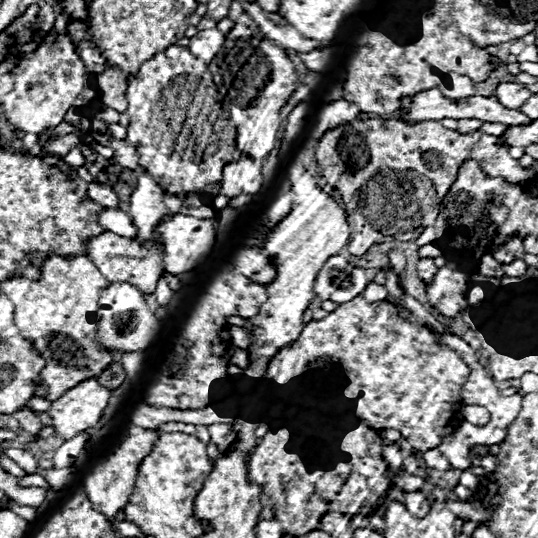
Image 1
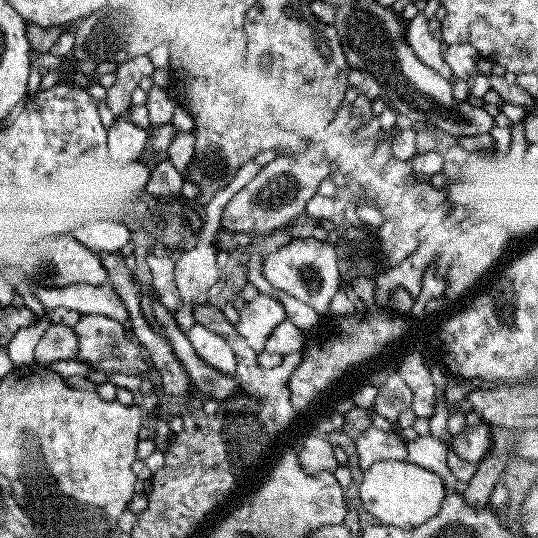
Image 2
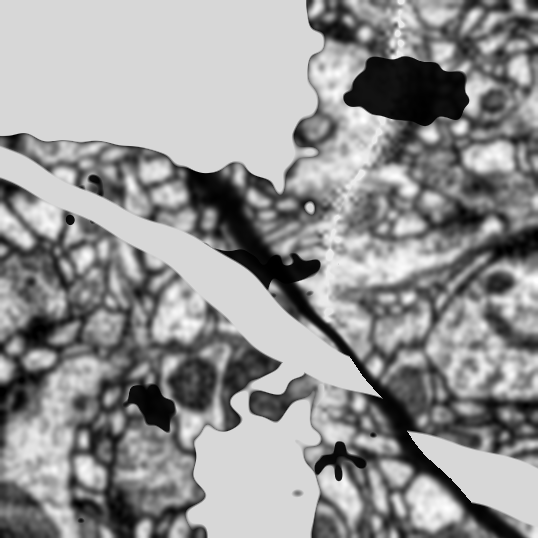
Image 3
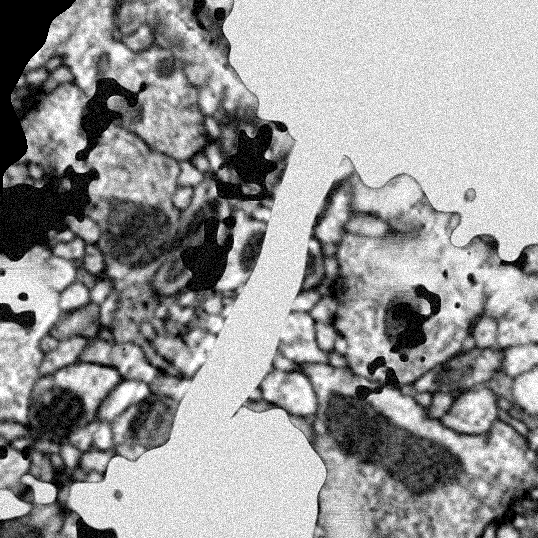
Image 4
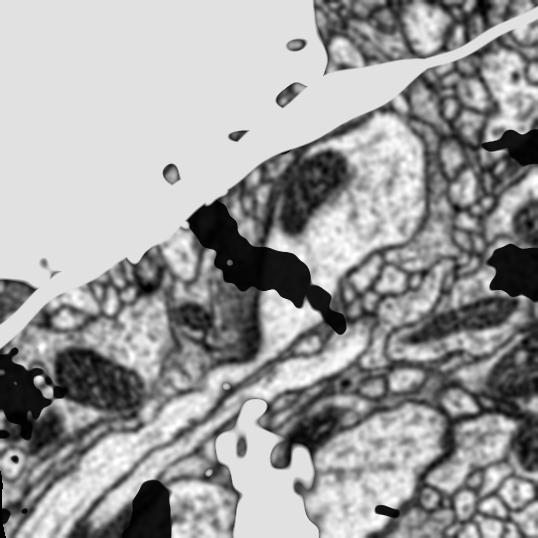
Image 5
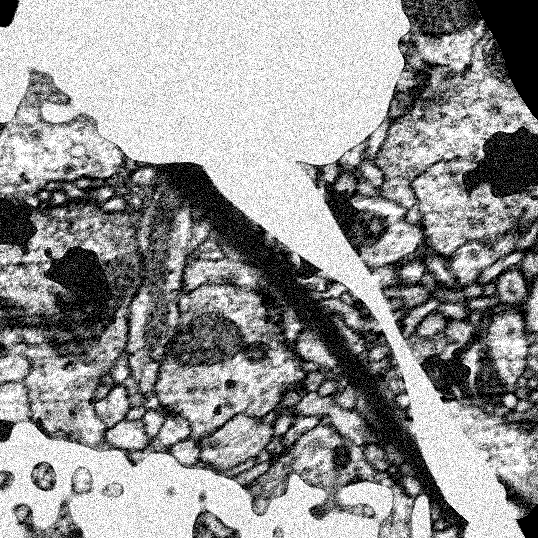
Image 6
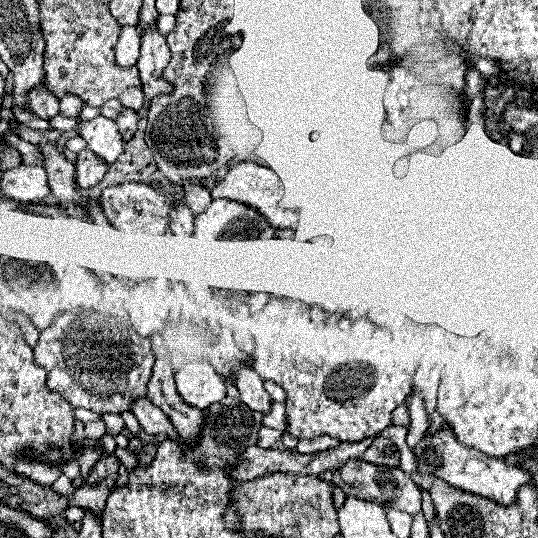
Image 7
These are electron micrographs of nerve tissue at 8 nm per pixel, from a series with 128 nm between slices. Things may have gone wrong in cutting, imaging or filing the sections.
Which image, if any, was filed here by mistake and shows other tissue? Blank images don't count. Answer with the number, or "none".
5

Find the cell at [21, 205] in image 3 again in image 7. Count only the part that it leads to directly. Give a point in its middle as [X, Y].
[37, 280]

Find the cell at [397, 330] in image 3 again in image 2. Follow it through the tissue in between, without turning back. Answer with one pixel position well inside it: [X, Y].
[418, 377]

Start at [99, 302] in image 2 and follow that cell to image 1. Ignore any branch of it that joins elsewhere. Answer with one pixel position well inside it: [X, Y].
[247, 176]

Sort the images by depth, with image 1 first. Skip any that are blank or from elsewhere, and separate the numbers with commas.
1, 7, 4, 2, 6, 3

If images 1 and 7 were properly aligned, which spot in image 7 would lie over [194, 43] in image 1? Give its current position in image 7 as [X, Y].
[32, 329]

